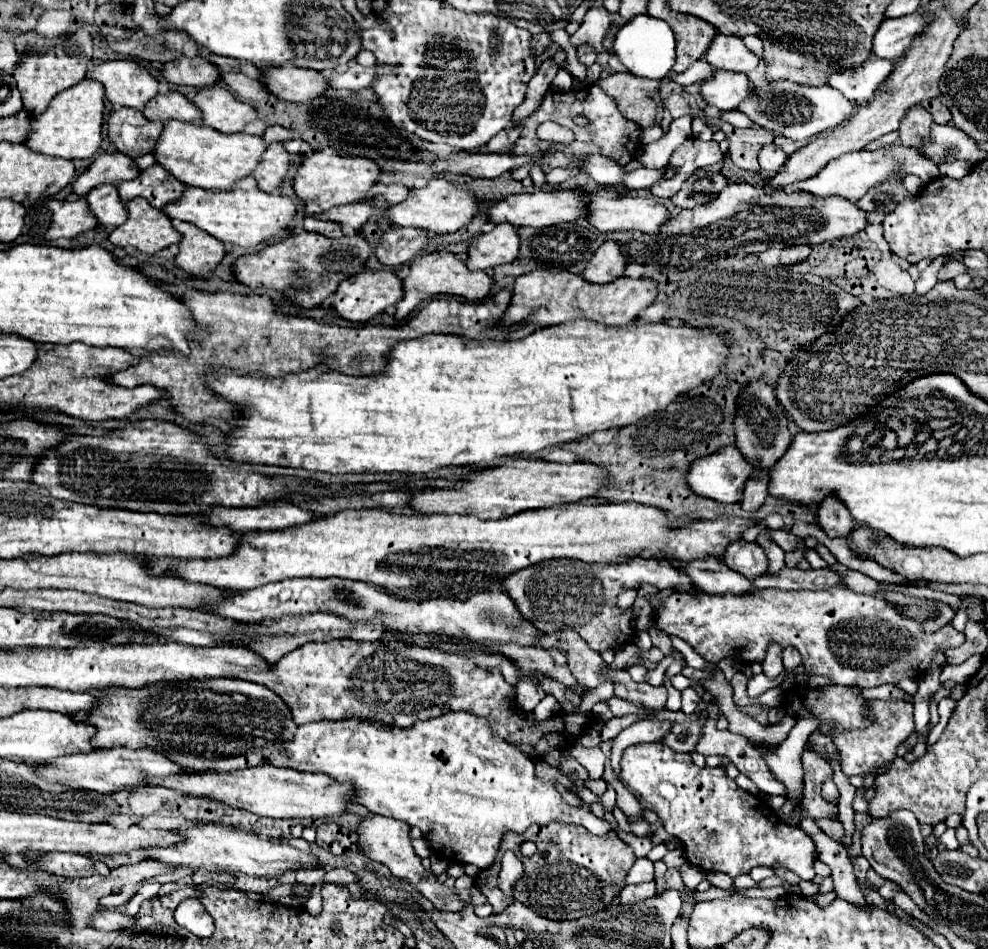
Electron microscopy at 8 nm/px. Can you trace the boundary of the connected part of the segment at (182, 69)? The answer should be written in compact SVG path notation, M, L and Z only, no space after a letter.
M203 56L177 58L165 64L163 74L173 84L185 84L185 86L197 86L197 88L213 86L213 84L219 84L221 80L219 68Z

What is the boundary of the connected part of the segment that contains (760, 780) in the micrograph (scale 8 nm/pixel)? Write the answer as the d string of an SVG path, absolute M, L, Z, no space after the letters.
M707 718L707 722L703 724L701 740L695 744L695 752L703 756L723 754L731 758L737 770L743 776L747 776L751 782L755 782L761 792L771 796L775 794L785 796L785 788L773 778L761 754L739 734L729 734L729 730L719 730L715 718Z

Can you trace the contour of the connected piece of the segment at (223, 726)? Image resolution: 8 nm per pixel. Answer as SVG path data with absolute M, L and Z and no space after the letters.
M209 678L209 680L187 680L173 684L153 684L139 690L113 688L107 690L101 702L89 710L89 714L77 714L77 720L87 720L97 728L93 738L95 748L151 748L163 752L173 762L191 770L235 770L245 766L267 764L267 754L281 750L289 738L293 738L297 724L285 702L273 694L267 686L237 680L237 678Z

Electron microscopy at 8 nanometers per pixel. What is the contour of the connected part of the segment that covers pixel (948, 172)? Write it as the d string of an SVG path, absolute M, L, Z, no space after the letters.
M941 162L939 164L939 172L949 178L963 178L965 174L969 174L969 170L971 170L969 162Z

